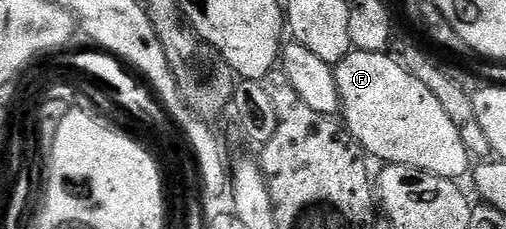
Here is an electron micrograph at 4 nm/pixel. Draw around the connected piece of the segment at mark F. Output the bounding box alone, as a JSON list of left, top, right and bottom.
[335,50,471,180]

